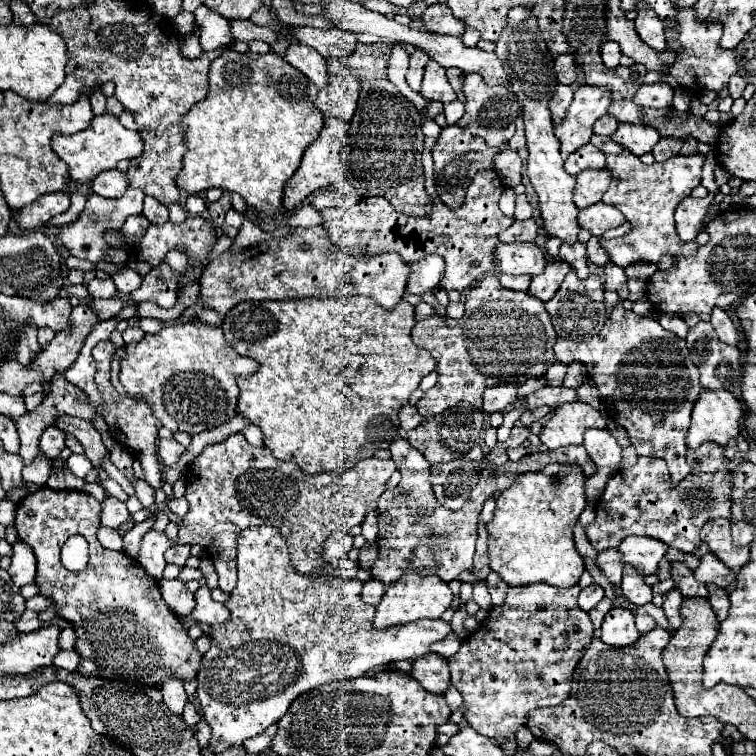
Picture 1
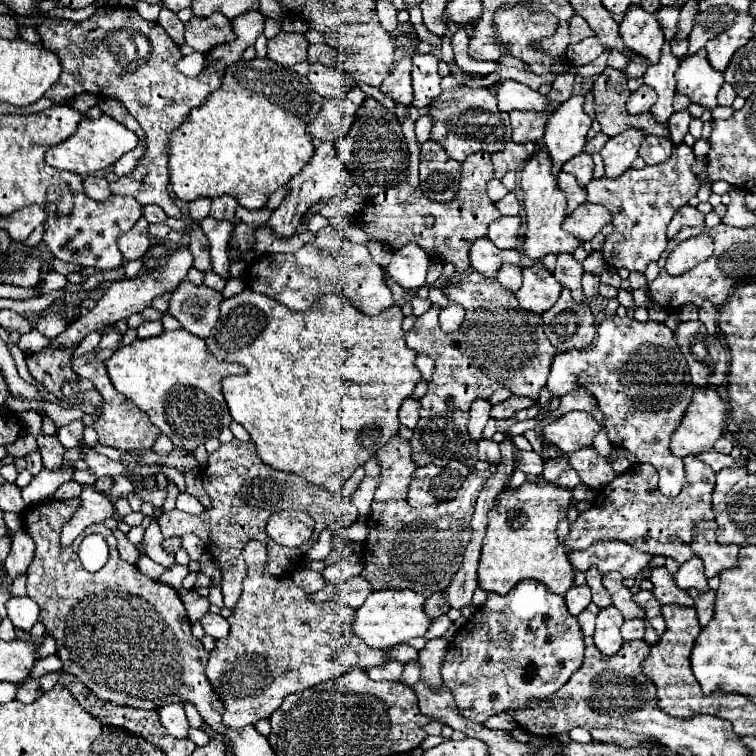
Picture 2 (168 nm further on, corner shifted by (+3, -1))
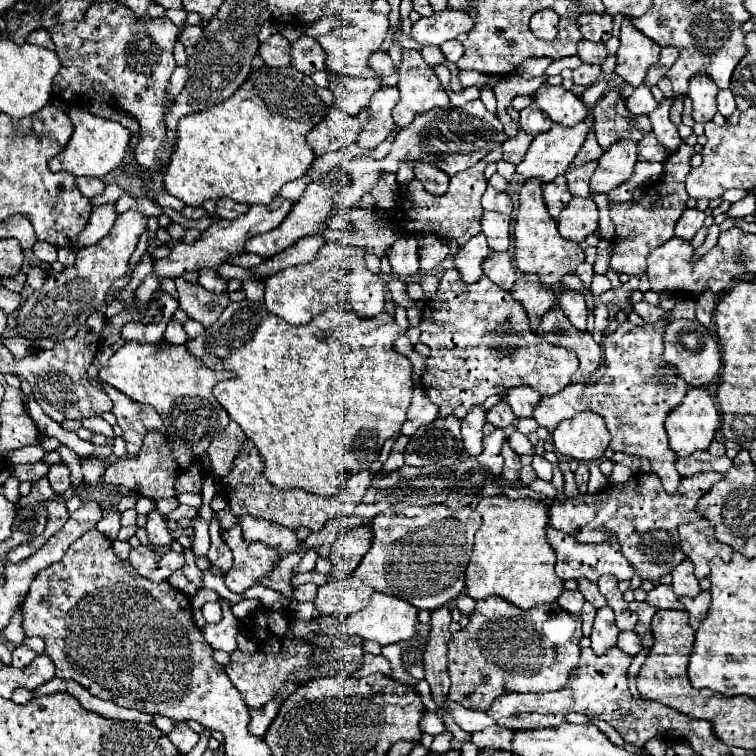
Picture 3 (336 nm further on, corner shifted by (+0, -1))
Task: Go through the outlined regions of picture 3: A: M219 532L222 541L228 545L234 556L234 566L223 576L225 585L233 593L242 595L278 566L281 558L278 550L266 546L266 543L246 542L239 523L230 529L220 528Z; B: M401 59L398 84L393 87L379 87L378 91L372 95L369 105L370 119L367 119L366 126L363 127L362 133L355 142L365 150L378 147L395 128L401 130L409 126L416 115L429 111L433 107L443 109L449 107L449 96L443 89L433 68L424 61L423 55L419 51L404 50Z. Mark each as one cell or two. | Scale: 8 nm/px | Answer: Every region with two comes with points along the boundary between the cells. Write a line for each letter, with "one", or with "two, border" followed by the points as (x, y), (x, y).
A: one
B: two, border (397, 85), (398, 100), (392, 109), (395, 127)

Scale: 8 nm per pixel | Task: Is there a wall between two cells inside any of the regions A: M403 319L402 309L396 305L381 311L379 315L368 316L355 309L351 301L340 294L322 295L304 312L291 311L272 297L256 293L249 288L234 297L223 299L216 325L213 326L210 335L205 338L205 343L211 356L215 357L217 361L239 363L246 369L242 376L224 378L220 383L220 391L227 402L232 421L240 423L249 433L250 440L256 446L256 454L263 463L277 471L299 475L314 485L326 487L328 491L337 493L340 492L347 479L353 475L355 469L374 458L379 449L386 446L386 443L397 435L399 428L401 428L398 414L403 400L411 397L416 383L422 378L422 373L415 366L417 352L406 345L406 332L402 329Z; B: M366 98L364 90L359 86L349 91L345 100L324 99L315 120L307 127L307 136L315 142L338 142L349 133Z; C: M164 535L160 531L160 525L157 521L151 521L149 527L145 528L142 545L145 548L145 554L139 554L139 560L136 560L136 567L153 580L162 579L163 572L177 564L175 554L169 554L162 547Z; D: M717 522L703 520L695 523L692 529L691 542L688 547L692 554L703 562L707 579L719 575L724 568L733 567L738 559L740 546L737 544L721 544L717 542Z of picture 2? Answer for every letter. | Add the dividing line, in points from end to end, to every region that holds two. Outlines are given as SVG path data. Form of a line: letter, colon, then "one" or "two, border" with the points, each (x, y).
A: one
B: one
C: two, border (145, 554), (155, 561), (165, 569)
D: one

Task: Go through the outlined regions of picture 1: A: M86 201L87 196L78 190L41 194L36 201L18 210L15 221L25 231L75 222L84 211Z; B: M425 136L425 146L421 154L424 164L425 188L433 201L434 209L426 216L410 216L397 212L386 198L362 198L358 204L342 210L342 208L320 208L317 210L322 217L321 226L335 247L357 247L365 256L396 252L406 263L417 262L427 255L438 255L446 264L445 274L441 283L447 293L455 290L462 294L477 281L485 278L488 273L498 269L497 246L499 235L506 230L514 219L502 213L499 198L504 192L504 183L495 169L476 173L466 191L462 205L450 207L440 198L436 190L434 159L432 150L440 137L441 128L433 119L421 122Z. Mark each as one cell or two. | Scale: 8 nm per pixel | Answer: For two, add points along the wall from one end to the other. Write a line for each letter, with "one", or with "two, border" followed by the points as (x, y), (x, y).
A: two, border (69, 192), (69, 206), (62, 213), (52, 217), (48, 224)
B: one

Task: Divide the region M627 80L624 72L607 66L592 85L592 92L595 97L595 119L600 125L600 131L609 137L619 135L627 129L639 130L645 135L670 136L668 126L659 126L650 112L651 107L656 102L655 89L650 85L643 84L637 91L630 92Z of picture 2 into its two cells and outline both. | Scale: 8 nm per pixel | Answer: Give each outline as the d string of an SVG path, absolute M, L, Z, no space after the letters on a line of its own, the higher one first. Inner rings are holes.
M607 66L605 71L599 74L594 85L592 85L592 92L595 97L595 119L600 125L600 131L609 137L619 135L619 133L627 129L639 130L645 135L670 136L668 126L659 126L652 118L650 111L639 113L639 115L631 115L627 112L626 101L630 96L627 80L628 78L625 76L624 72Z
M643 84L637 91L630 92L626 101L627 112L631 115L649 112L656 102L656 91L650 85Z

